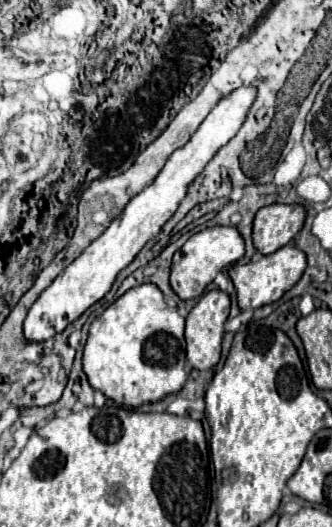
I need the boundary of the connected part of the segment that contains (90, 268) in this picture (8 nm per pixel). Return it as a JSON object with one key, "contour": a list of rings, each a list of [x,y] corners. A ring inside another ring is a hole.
{"contour":[[[242,85],[234,89],[230,95],[222,97],[214,109],[206,115],[206,119],[200,123],[196,133],[190,137],[186,145],[176,149],[162,171],[156,175],[156,179],[144,187],[126,207],[124,211],[110,223],[110,227],[92,241],[80,257],[76,257],[54,281],[48,289],[40,293],[32,309],[28,311],[28,317],[24,321],[24,335],[30,341],[46,341],[58,333],[62,333],[72,321],[76,321],[90,305],[100,301],[112,287],[116,275],[132,263],[132,259],[140,253],[140,249],[146,245],[146,241],[152,235],[158,235],[164,223],[176,213],[178,205],[182,203],[182,197],[186,197],[188,187],[192,185],[194,177],[202,173],[206,163],[214,157],[214,153],[226,145],[240,129],[240,125],[246,121],[246,115],[256,101],[256,89],[252,85]]]}

